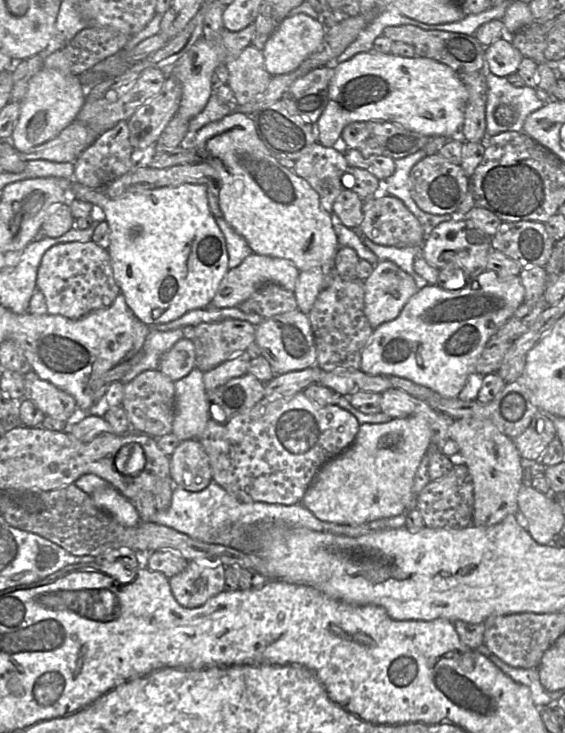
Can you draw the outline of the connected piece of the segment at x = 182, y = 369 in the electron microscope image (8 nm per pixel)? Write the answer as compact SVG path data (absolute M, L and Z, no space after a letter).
M181 338L160 359L158 369L174 382L195 367L195 347L191 339Z

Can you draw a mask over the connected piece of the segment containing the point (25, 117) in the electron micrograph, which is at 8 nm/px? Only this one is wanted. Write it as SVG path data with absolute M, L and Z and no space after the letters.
M43 67L29 81L26 94L21 100L20 116L10 142L18 152L27 152L56 138L77 117L86 100L87 87L81 83L79 76L69 75L56 69Z

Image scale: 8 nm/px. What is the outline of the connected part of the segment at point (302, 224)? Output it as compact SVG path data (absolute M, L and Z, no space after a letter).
M233 111L195 133L192 149L199 161L212 166L219 174L221 189L219 205L228 224L241 235L252 251L259 255L290 260L299 271L322 267L325 286L330 282L334 259L340 246L332 218L321 206L310 184L294 171L282 166L258 137L250 115Z

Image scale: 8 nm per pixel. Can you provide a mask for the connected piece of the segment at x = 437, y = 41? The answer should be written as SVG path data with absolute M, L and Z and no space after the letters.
M416 25L388 26L382 36L393 42L404 42L416 49L418 56L430 58L449 66L462 80L465 76L479 72L486 66L485 47L476 39L475 35L466 35L440 30L424 30Z

